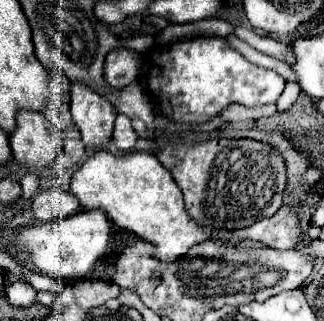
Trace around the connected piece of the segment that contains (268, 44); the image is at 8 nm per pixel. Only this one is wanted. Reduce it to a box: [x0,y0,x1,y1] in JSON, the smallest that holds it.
[235,26,293,62]

